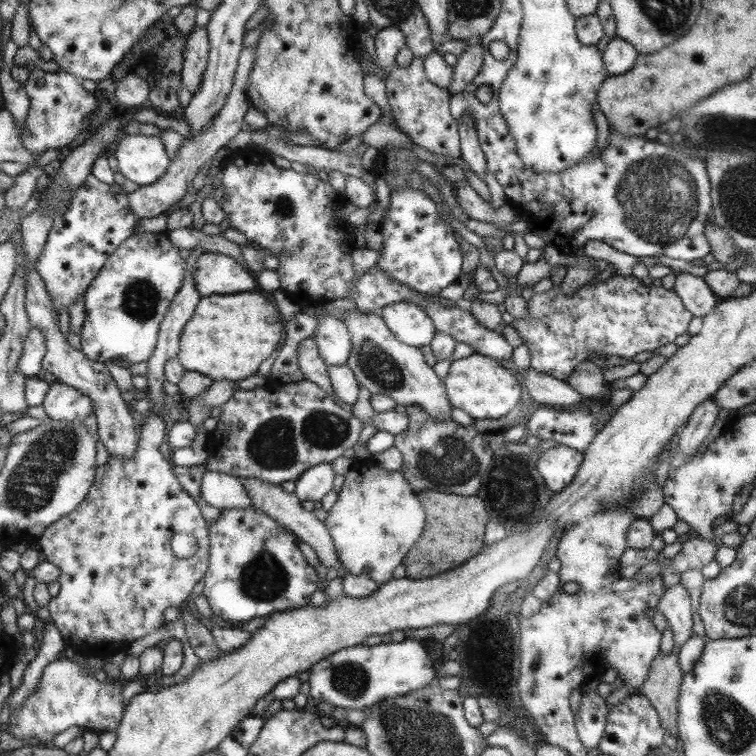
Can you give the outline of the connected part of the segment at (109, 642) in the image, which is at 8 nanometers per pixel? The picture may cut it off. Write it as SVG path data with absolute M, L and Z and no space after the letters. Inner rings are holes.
M197 247L191 249L189 256L185 258L187 267L184 268L183 283L160 322L156 348L147 360L147 372L144 375L147 378L147 390L144 395L151 402L151 408L138 427L137 448L128 459L109 455L103 465L97 466L96 479L88 488L85 500L74 511L69 512L67 517L51 524L35 542L40 559L54 564L59 569L56 581L59 582L60 591L49 599L47 606L50 620L60 632L60 641L73 649L75 654L89 659L109 658L119 653L119 650L125 650L127 644L159 628L165 623L163 610L169 606L181 606L181 602L189 596L193 584L204 578L208 568L208 522L201 517L199 504L194 498L179 488L180 481L175 480L176 476L173 476L175 470L171 470L169 462L163 460L163 456L159 454L159 444L165 438L167 423L163 422L161 414L166 396L163 392L163 364L179 354L183 326L193 316L193 310L200 302L201 296L193 282L192 272L203 252L204 250ZM177 532L187 532L195 536L199 544L195 558L181 560L173 556L169 540Z

